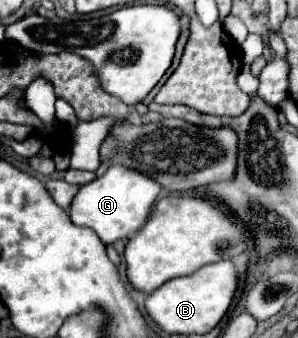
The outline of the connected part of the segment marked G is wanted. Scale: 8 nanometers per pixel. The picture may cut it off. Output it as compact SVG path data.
M111 166L103 176L79 188L67 214L75 226L87 226L101 238L103 244L113 244L115 240L131 236L145 224L145 218L149 216L159 190L161 188L157 182L145 174L123 166Z

